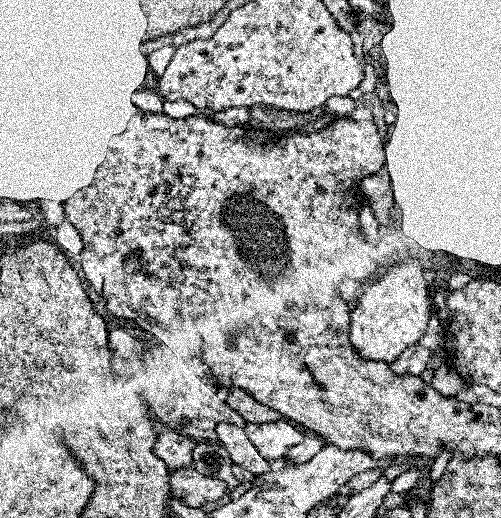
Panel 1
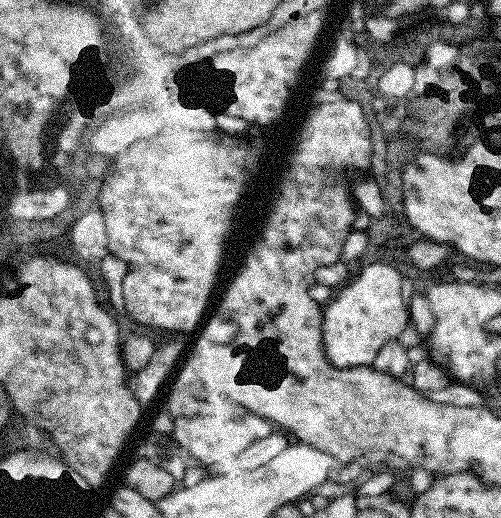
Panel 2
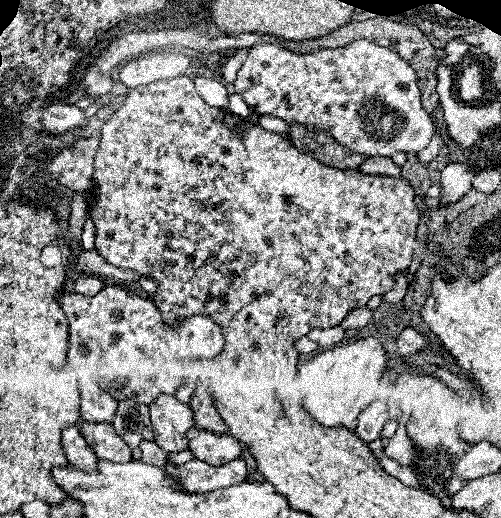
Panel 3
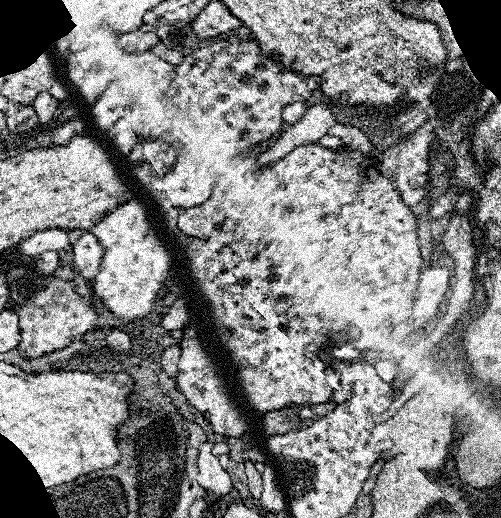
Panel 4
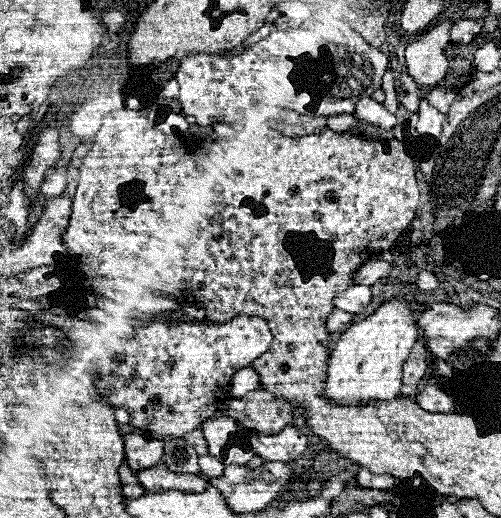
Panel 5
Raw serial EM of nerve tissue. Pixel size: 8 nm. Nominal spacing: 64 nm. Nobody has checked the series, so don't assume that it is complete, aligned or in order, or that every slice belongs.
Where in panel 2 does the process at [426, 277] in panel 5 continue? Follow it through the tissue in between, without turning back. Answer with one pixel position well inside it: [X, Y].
[424, 255]

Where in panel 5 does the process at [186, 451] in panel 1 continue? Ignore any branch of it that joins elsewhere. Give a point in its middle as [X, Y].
[142, 452]

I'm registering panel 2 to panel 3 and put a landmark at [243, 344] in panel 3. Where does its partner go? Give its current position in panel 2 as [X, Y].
[260, 319]

